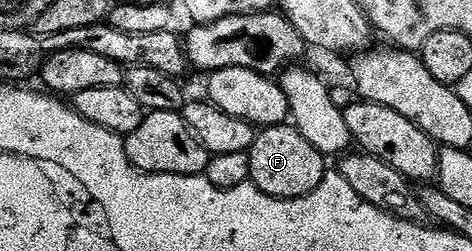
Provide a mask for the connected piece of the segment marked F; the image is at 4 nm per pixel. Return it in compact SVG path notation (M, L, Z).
M288 122L280 123L278 127L260 128L248 153L251 182L276 199L298 199L309 195L323 181L327 170L326 156L321 155L319 149L315 149L315 145L311 145L311 141Z

